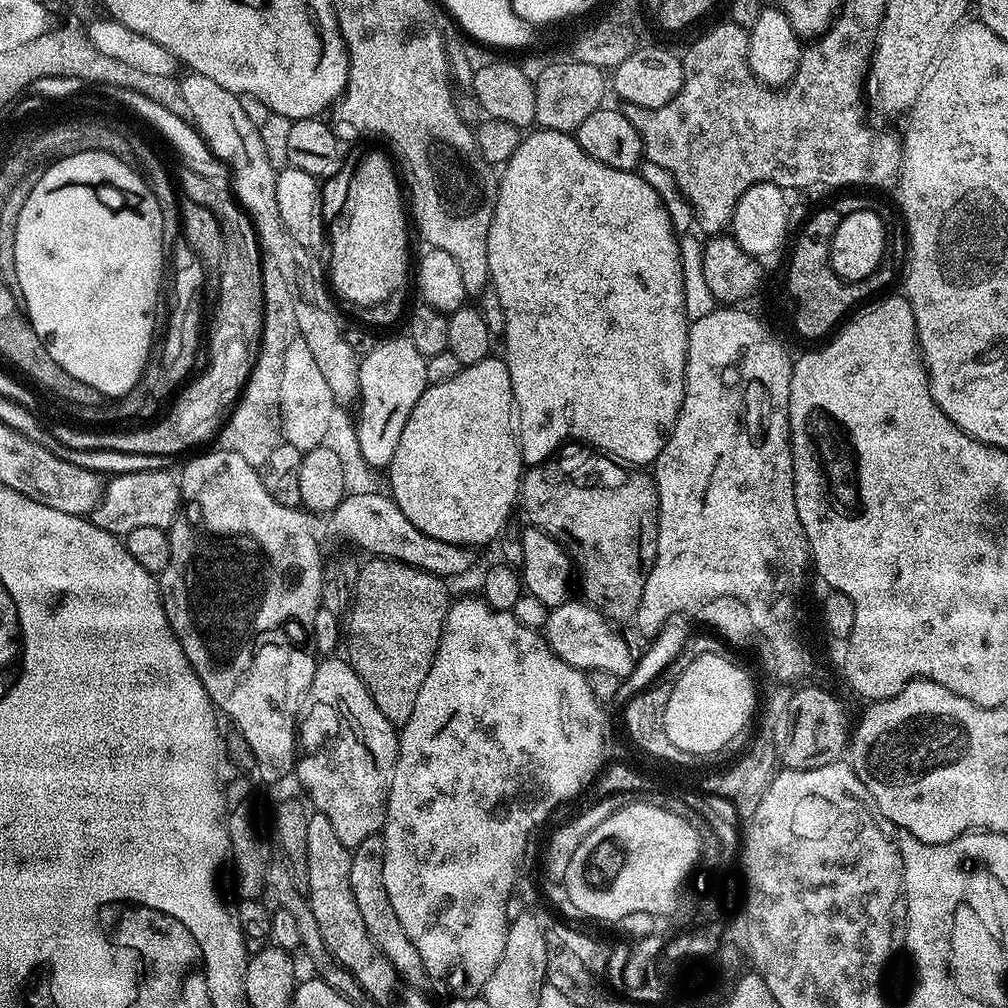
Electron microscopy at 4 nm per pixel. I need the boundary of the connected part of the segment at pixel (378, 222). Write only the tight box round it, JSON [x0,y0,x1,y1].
[330,152,410,306]

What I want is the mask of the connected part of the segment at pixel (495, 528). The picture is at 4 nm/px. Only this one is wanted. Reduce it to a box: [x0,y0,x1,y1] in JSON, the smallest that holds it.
[386,354,522,546]

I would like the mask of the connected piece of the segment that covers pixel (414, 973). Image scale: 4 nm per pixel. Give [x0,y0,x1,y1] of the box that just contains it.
[350,834,426,986]

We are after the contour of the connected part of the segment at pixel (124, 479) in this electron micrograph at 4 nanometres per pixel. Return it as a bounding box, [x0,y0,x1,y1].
[90,471,182,538]

